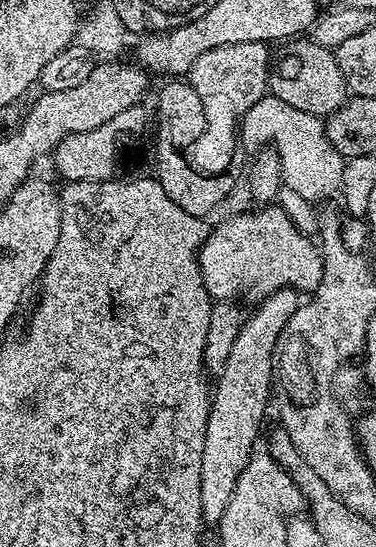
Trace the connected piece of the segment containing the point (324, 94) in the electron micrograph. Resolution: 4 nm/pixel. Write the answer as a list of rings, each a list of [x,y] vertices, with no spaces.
[[[294,39],[286,47],[269,66],[269,96],[284,99],[284,103],[308,111],[313,117],[329,117],[348,99],[346,80],[338,66],[337,56],[313,39]]]

